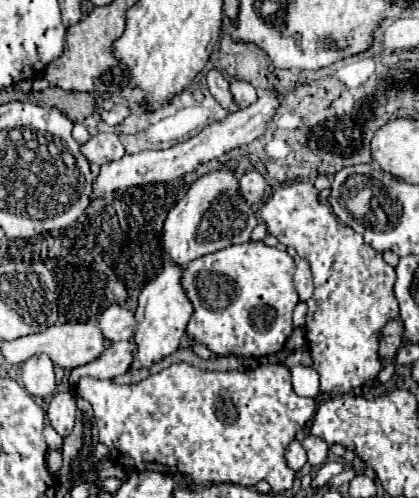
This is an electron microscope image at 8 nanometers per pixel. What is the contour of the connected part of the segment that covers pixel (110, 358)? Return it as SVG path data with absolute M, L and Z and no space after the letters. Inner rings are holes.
M121 341L121 343L111 343L107 347L107 351L103 351L103 355L99 355L99 359L93 359L91 363L83 365L83 367L75 367L69 373L69 385L75 387L79 383L81 377L93 377L93 379L113 379L117 375L127 373L129 365L131 365L131 353L133 353L135 345L129 341Z

